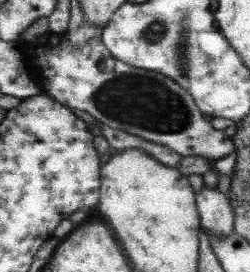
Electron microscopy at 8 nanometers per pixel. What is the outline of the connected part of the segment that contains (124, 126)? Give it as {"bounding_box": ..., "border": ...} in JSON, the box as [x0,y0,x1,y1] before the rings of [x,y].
{"bounding_box":[17,30,234,161],"border":[[[47,30],[28,44],[17,43],[17,50],[25,58],[27,75],[35,80],[41,93],[46,92],[63,107],[89,113],[99,125],[161,144],[180,156],[199,156],[215,161],[234,150],[231,138],[223,131],[213,129],[203,119],[189,92],[170,77],[131,67],[117,59],[112,71],[101,72],[98,63],[113,57],[99,38],[88,39],[83,45],[72,48],[65,32]]]}

